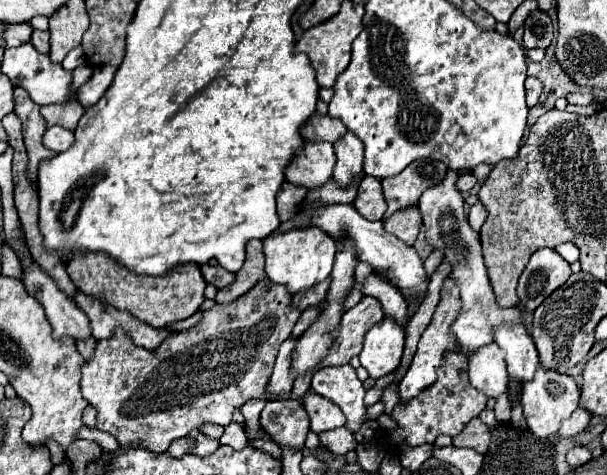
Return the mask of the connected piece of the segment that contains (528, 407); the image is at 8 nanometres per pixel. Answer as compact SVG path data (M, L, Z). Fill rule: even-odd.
M539 365L535 377L531 381L523 381L521 391L521 405L527 419L527 427L541 439L553 437L559 431L559 425L563 419L567 419L579 405L579 387L569 375L555 373L551 369L543 369Z

